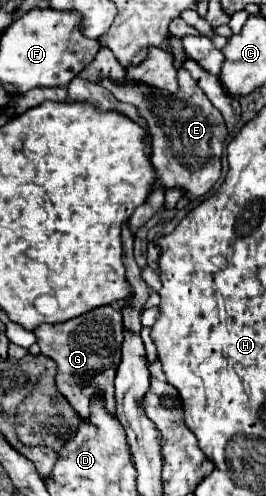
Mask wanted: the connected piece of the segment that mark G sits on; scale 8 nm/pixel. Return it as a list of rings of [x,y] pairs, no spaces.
[[[103,305],[97,307],[85,315],[79,315],[71,321],[65,323],[57,323],[57,325],[43,325],[39,329],[35,329],[37,335],[37,345],[41,347],[41,355],[51,357],[57,363],[57,375],[55,375],[55,387],[59,389],[59,393],[69,401],[69,405],[73,407],[73,411],[79,415],[79,419],[87,421],[89,419],[89,403],[95,397],[103,397],[105,409],[109,415],[117,415],[117,405],[115,405],[115,387],[113,387],[113,379],[119,367],[119,359],[121,359],[121,341],[123,341],[123,319],[121,319],[121,311],[117,307],[111,305]]]

